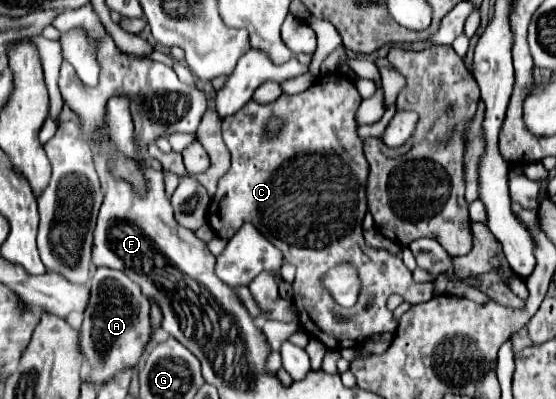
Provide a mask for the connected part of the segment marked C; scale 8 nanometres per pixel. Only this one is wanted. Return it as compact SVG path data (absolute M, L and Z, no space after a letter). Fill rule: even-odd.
M338 73L320 75L310 89L298 95L282 93L270 105L260 105L256 101L246 103L238 113L222 119L222 137L232 155L232 165L228 173L218 181L216 197L210 207L210 225L218 237L230 239L242 223L252 223L260 229L264 237L268 237L282 253L284 261L296 267L296 279L292 283L294 289L294 305L298 311L300 327L306 335L316 337L328 349L340 351L348 347L358 347L372 333L394 333L398 321L386 309L386 301L390 295L400 295L404 301L416 305L424 303L432 297L432 283L416 285L412 281L412 273L400 261L400 255L390 255L384 249L372 249L364 243L362 237L362 219L368 209L366 201L366 177L368 163L362 155L362 143L356 135L356 109L362 97L354 87L350 77L342 77ZM276 117L282 121L280 131L270 139L266 135L268 121ZM342 263L350 263L356 267L360 277L360 295L354 307L344 309L332 299L328 289L324 287L324 275ZM336 315L346 317L346 321L338 321Z

